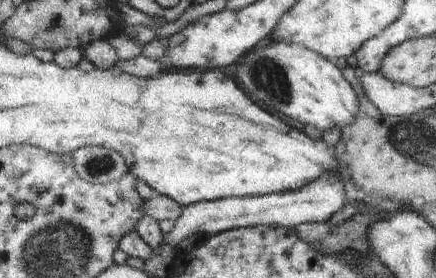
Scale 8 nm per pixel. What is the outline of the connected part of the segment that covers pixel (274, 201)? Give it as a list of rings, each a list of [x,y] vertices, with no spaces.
[[[327,172],[316,182],[302,189],[283,194],[265,196],[246,196],[226,198],[221,200],[203,201],[184,207],[182,215],[169,233],[166,233],[162,244],[178,247],[182,239],[198,231],[216,235],[222,232],[247,228],[250,226],[272,225],[296,228],[306,222],[328,222],[334,213],[338,213],[348,203],[344,183],[338,178],[338,173]]]

